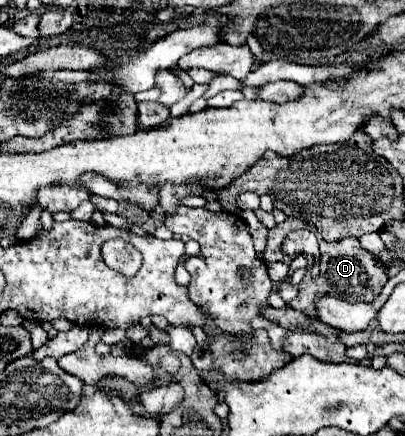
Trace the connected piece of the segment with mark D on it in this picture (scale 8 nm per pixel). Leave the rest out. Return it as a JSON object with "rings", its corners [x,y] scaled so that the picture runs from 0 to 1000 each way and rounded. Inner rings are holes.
{"rings":[[[785,544],[785,557],[790,557],[790,631],[780,640],[770,640],[765,631],[751,631],[751,640],[736,654],[736,663],[741,663],[736,681],[721,686],[711,695],[711,704],[780,727],[775,686],[795,681],[795,677],[820,677],[820,681],[854,686],[854,690],[919,695],[958,644],[953,617],[933,603],[933,594],[919,580],[909,580],[904,571],[894,571],[884,548],[869,548],[869,544],[844,548],[835,557],[810,557],[795,544]]]}

